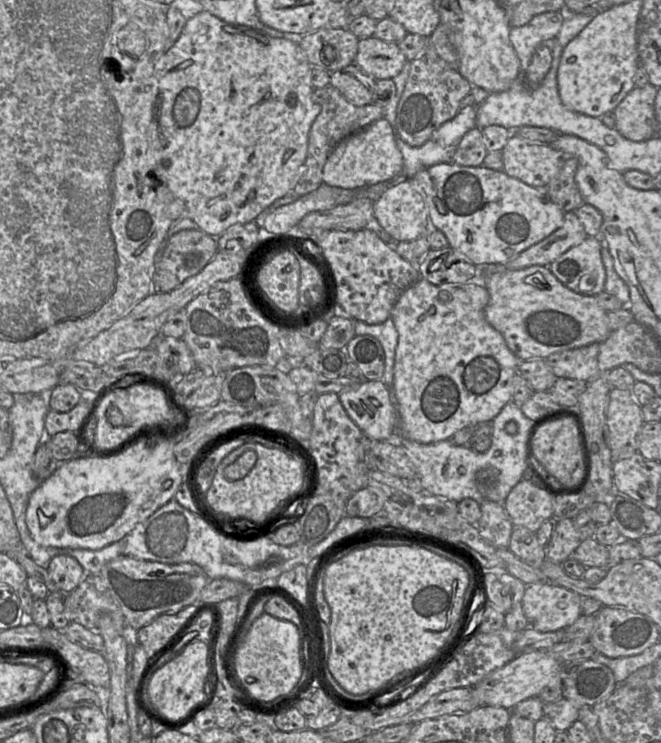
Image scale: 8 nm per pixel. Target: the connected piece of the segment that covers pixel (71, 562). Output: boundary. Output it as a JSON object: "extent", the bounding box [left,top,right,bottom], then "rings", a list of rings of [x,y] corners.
{"extent":[47,555,86,594],"rings":[[[66,555],[52,558],[47,571],[57,589],[63,594],[74,591],[86,574],[76,559]]]}

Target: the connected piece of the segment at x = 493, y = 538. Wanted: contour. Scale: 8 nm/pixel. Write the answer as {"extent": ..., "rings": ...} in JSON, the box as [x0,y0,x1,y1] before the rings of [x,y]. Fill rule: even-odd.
{"extent":[476,501,514,548],"rings":[[[483,501],[480,511],[481,518],[476,525],[480,534],[493,545],[508,548],[514,526],[503,503]]]}

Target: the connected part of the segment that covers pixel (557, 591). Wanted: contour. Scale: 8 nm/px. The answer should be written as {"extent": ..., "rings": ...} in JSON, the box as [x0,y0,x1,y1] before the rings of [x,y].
{"extent":[521,583,582,632],"rings":[[[550,583],[527,585],[521,600],[528,627],[553,632],[572,625],[581,616],[582,597],[572,590]]]}

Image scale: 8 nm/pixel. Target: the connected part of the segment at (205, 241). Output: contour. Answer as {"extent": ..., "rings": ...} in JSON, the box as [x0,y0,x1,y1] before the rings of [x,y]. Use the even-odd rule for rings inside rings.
{"extent":[152,230,218,293],"rings":[[[182,230],[167,237],[155,256],[152,293],[168,293],[200,273],[218,252],[216,237],[202,230]]]}

